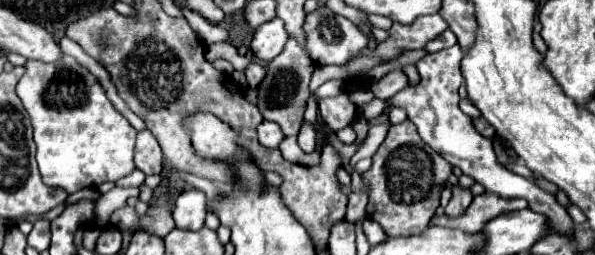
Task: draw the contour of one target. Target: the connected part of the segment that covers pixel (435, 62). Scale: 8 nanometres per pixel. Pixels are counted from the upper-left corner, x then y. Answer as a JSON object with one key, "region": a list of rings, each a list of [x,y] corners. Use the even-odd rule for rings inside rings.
{"region":[[[454,45],[448,49],[442,49],[438,53],[428,53],[426,57],[422,57],[416,67],[420,73],[420,85],[416,87],[406,87],[400,93],[396,93],[390,99],[390,107],[404,107],[408,113],[408,119],[416,125],[418,135],[422,137],[424,143],[428,143],[428,147],[432,147],[436,153],[440,153],[450,165],[456,165],[462,169],[462,173],[474,177],[478,183],[482,183],[486,187],[486,191],[496,193],[500,197],[522,197],[528,199],[528,207],[540,215],[548,215],[548,219],[552,219],[552,227],[556,227],[554,233],[558,235],[572,235],[574,223],[568,215],[568,211],[556,201],[554,195],[542,191],[540,187],[536,187],[532,181],[504,169],[494,155],[492,149],[492,139],[482,137],[474,123],[472,117],[468,117],[462,109],[460,109],[460,99],[458,99],[458,87],[464,83],[462,71],[460,71],[460,61],[464,57],[464,51]]]}

